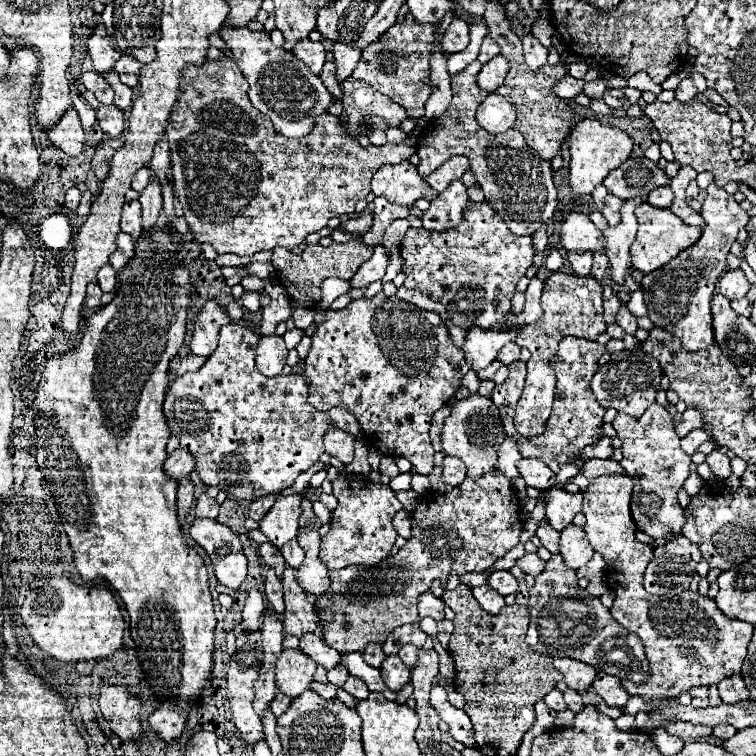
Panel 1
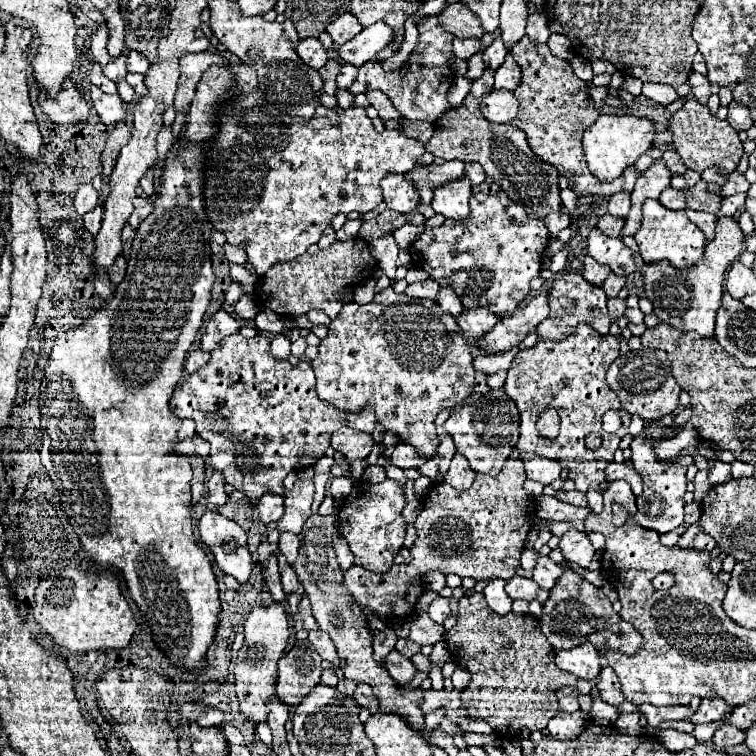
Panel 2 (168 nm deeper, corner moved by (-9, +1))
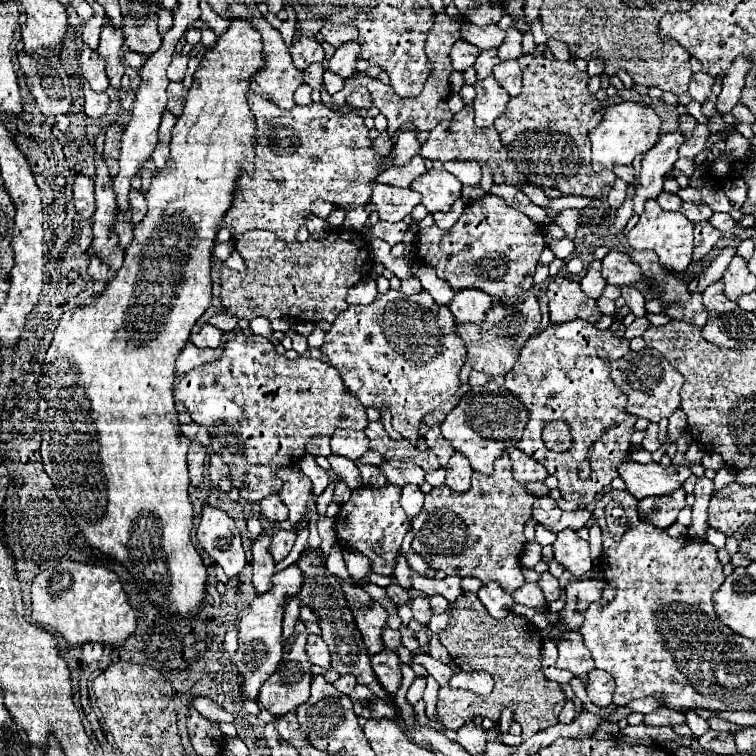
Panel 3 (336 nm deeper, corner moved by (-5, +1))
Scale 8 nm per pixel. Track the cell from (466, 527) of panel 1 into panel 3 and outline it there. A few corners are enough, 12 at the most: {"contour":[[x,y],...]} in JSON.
{"contour":[[506,452],[434,487],[412,549],[436,571],[522,583],[534,495]]}

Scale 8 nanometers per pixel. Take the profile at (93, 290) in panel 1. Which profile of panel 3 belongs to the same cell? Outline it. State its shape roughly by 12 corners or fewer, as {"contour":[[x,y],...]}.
{"contour":[[96,255],[90,263],[90,277],[106,283],[110,279],[110,267]]}

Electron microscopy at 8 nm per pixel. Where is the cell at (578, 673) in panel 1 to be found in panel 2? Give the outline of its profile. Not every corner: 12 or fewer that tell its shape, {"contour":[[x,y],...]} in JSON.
{"contour":[[594,645],[556,651],[556,665],[594,681],[602,669]]}

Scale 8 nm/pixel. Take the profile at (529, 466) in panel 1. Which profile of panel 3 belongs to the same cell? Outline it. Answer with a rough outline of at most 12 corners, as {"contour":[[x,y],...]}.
{"contour":[[516,447],[506,453],[512,459],[514,479],[520,483],[544,481],[542,463]]}

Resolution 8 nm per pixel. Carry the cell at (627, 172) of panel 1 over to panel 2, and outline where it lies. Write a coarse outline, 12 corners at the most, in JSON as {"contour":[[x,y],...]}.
{"contour":[[528,37],[512,125],[576,195],[632,193],[640,173],[590,173],[582,147],[598,109],[570,63]]}

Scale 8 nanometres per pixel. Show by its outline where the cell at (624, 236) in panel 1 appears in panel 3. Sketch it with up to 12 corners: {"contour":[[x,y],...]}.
{"contour":[[680,131],[652,147],[634,185],[634,213],[662,193],[668,169],[684,143]]}

